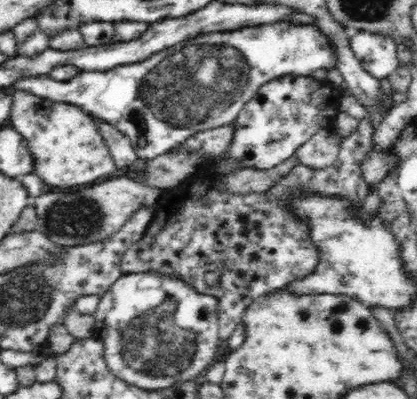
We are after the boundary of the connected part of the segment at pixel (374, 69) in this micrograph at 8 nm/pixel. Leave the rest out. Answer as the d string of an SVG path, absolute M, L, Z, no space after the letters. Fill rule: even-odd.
M359 31L350 38L355 56L375 79L388 78L398 67L397 45L392 37L367 31Z

